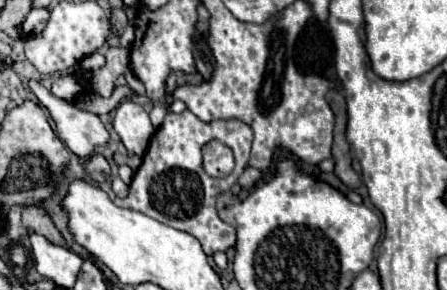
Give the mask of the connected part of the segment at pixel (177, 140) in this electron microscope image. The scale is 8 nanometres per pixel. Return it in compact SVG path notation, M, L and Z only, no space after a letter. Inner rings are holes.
M183 111L179 115L167 113L163 127L157 129L157 133L153 135L151 145L143 157L143 163L129 185L127 197L113 197L113 203L119 207L141 211L169 227L193 235L207 255L213 255L215 251L227 251L235 245L235 227L221 221L221 217L217 215L215 201L219 193L229 191L237 183L239 175L247 167L251 141L253 131L249 125L241 121L231 119L203 123L189 111ZM211 139L223 141L235 153L235 169L229 177L211 177L203 169L201 147Z

